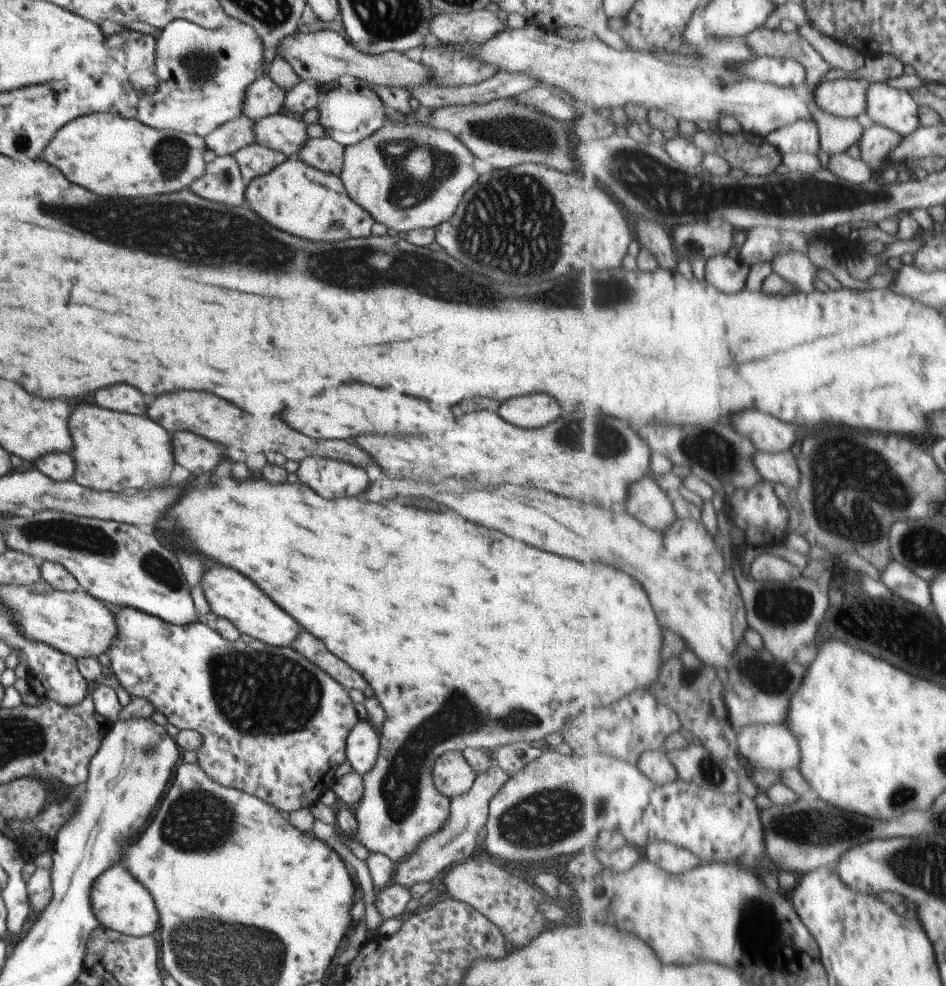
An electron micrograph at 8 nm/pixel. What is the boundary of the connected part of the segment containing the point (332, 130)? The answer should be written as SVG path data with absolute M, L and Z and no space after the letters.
M342 79L338 86L321 95L319 103L319 124L325 127L327 134L342 147L353 144L363 137L381 128L387 118L386 106L368 85L367 81L359 79Z

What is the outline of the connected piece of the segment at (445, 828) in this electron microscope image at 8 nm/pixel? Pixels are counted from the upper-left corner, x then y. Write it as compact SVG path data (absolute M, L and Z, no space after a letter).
M495 763L485 772L476 774L471 788L467 792L450 798L447 823L443 823L442 827L434 832L434 835L421 839L418 842L418 847L415 847L410 855L397 861L397 864L393 864L394 869L390 882L395 882L395 884L405 886L405 888L409 888L417 882L431 882L439 872L443 872L455 863L469 858L469 854L475 846L477 832L483 829L486 823L488 802L493 794L507 782L509 777Z

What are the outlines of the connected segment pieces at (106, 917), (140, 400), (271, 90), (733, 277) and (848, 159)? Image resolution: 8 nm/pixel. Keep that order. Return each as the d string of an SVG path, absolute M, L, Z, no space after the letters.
M119 864L107 868L99 880L90 886L90 907L94 917L104 929L130 937L151 935L158 927L158 914L150 892L133 880Z
M115 384L111 388L101 388L93 394L93 402L107 410L129 412L129 414L143 414L145 398L127 384Z
M261 75L246 90L241 115L256 121L279 113L285 93L267 75Z
M719 255L710 258L704 266L704 278L711 286L723 292L741 292L747 286L749 265L741 258Z
M845 153L830 156L825 164L825 172L828 171L853 184L865 184L873 176L870 166L862 157L853 158L851 154Z

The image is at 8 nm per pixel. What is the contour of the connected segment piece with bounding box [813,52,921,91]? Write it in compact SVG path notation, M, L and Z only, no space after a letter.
M867 52L863 53L865 58L865 66L855 70L855 72L845 72L841 68L831 68L817 84L813 87L815 91L818 86L826 80L849 78L857 80L862 83L869 85L870 83L889 83L895 88L907 89L909 84L913 82L919 82L921 76L915 73L914 75L903 75L902 74L902 62L898 57L894 56L878 56L871 57L867 56Z

